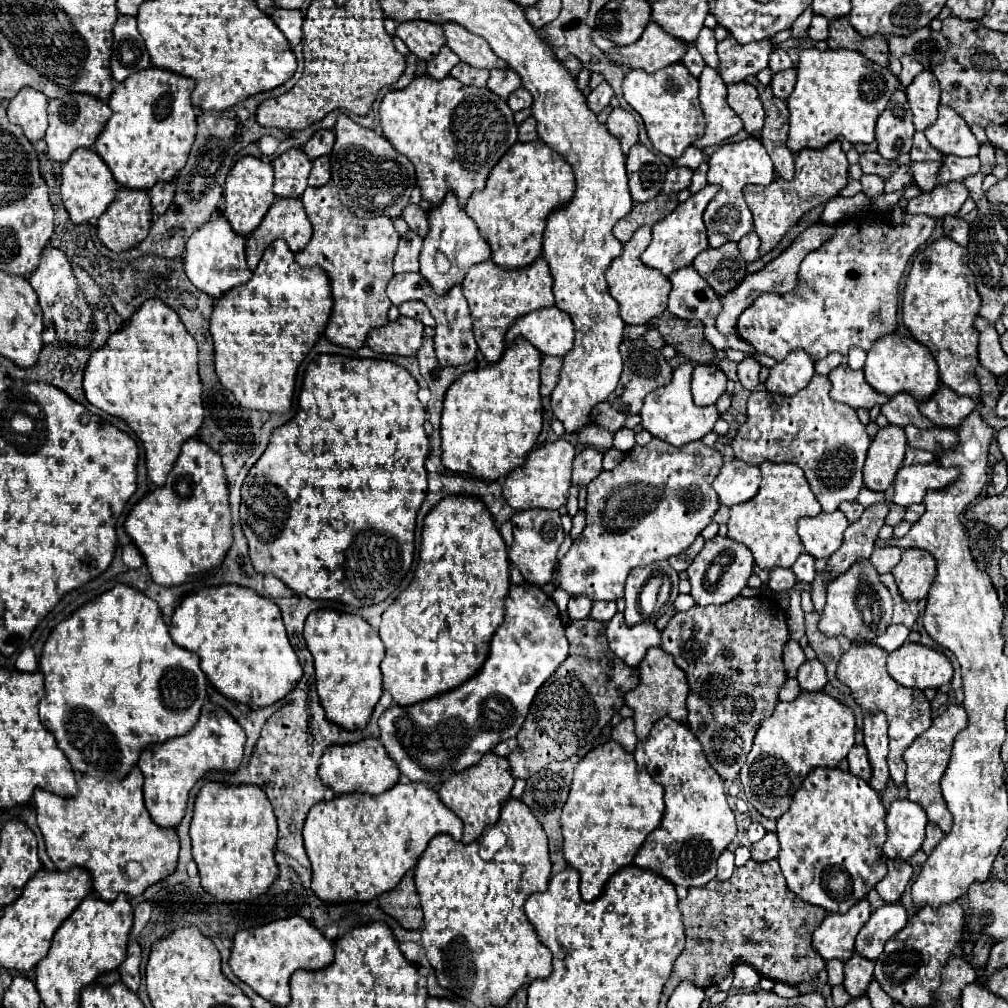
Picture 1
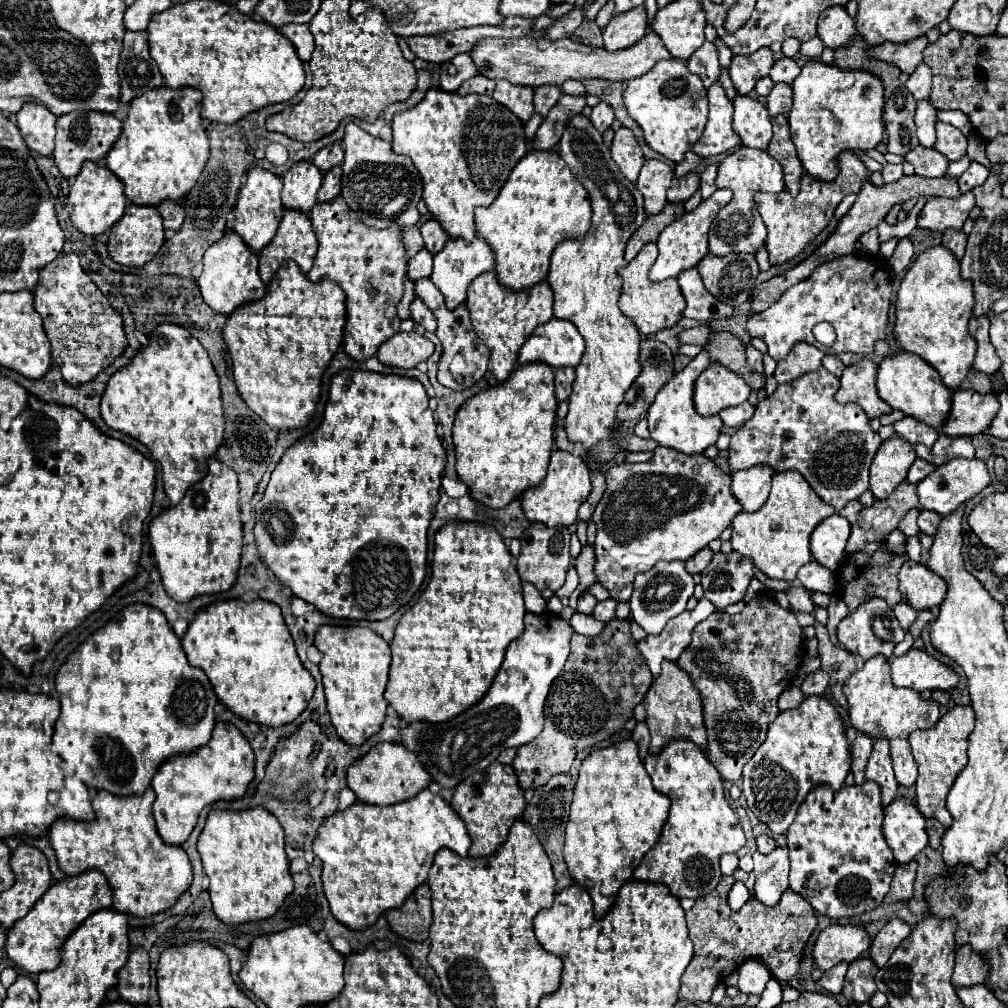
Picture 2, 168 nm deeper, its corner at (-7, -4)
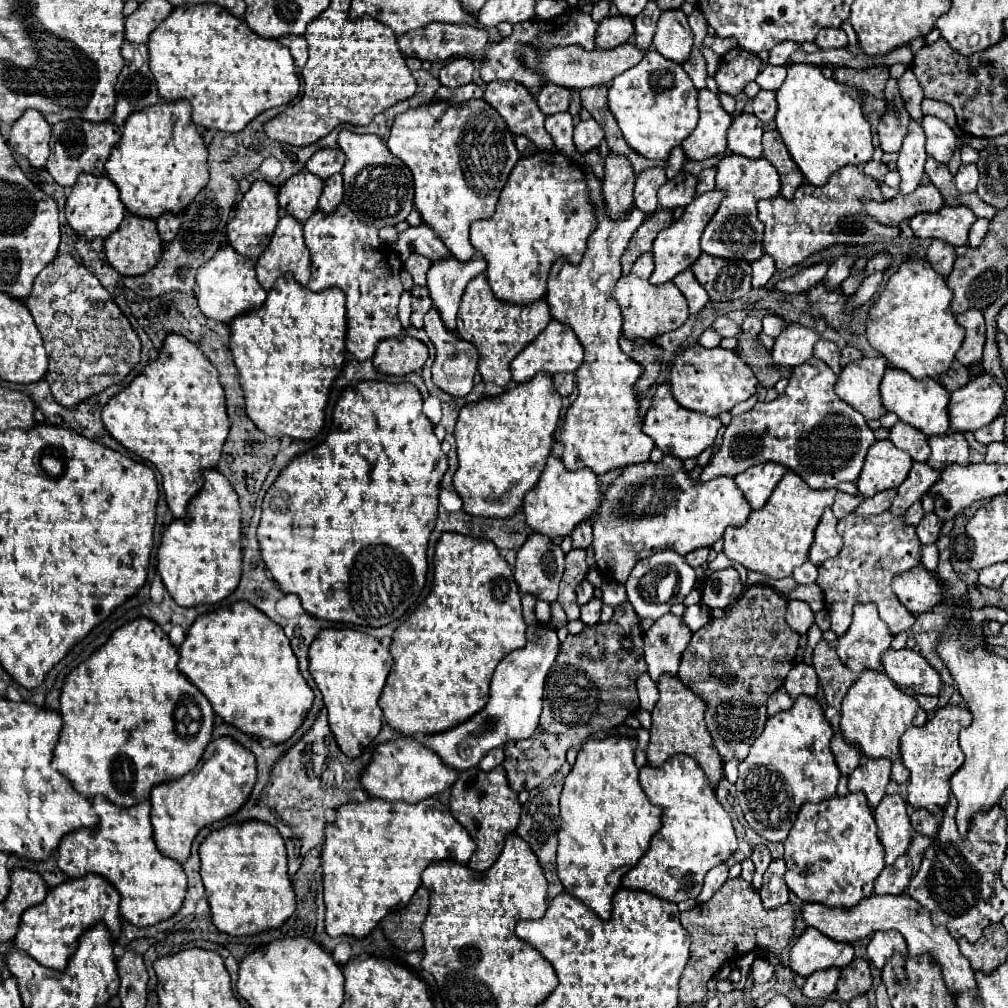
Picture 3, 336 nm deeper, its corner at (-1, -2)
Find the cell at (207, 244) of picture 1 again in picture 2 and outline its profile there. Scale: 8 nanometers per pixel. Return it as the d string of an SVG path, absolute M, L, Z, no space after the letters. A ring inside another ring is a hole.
M232 230L226 232L222 240L218 240L216 244L212 244L206 250L204 270L196 282L200 286L204 302L214 312L220 312L224 316L242 304L264 298L264 294L266 294L266 284L258 276L258 256L248 246L244 246L244 240Z

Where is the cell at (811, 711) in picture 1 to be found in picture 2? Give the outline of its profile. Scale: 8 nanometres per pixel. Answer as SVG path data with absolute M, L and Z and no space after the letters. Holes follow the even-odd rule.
M808 696L796 710L780 712L770 724L764 744L744 766L742 794L758 820L774 834L786 834L806 794L822 784L840 790L848 772L850 744L836 708L824 696Z

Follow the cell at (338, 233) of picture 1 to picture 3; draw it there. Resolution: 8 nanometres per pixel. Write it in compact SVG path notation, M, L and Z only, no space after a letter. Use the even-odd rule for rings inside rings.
M340 204L334 212L314 212L304 222L304 242L310 250L312 276L308 288L320 292L336 286L346 294L346 350L358 360L368 360L380 340L396 338L402 332L398 320L398 300L402 294L400 270L402 262L396 252L382 246L378 232L358 220L348 206Z

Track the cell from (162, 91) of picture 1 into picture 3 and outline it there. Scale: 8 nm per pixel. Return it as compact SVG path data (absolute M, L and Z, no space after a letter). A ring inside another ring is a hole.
M160 100L154 106L132 112L122 126L122 138L106 160L106 174L120 190L128 212L158 218L162 212L178 214L208 182L208 150L192 122L188 100Z

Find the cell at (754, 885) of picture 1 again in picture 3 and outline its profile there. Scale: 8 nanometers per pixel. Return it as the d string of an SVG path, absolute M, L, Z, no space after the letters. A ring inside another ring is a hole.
M728 878L706 904L698 904L696 908L682 912L682 926L688 930L692 946L690 960L680 976L680 1002L694 1004L706 1000L708 980L712 980L724 964L736 964L736 960L752 950L764 950L764 954L774 954L780 958L794 934L796 916L798 914L790 902L766 910L760 894L742 878Z

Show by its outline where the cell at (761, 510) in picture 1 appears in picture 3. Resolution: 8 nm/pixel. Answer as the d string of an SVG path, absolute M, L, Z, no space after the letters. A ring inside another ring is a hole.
M786 472L776 484L770 500L762 510L750 512L744 526L728 526L724 532L724 554L748 570L762 572L770 578L792 576L794 568L808 560L808 548L814 538L814 528L822 512L832 506L834 488L810 490L810 486L794 472Z

